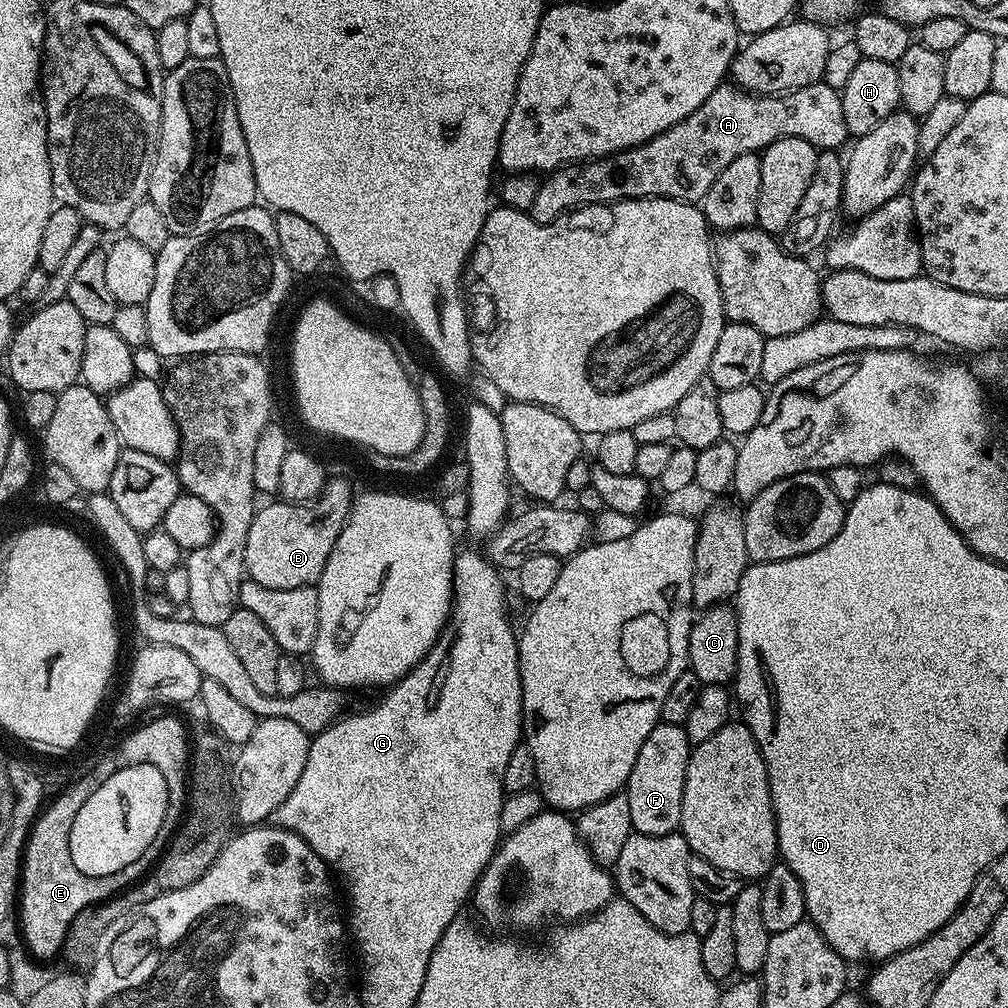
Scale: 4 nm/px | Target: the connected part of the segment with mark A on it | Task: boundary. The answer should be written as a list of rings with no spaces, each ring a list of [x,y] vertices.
[[[735,82],[719,84],[682,122],[670,126],[653,140],[640,144],[637,148],[627,148],[625,152],[615,152],[610,158],[585,160],[578,164],[565,164],[563,168],[545,175],[539,181],[537,197],[534,198],[530,215],[534,222],[549,224],[572,211],[573,208],[585,208],[588,204],[610,204],[618,200],[643,200],[661,196],[667,200],[685,200],[687,204],[696,204],[703,201],[704,196],[714,186],[714,178],[734,162],[742,154],[761,153],[774,142],[782,138],[802,138],[810,142],[818,150],[840,150],[843,144],[849,143],[846,117],[842,114],[842,98],[839,91],[823,82],[802,86],[798,90],[787,94],[773,94],[762,96],[755,92],[747,92]]]

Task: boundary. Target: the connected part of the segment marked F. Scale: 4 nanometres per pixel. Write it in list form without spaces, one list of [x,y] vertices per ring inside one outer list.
[[[661,722],[654,726],[654,730],[650,730],[646,742],[642,742],[642,750],[638,750],[638,758],[634,758],[634,770],[630,770],[626,785],[633,832],[670,836],[679,829],[682,794],[686,786],[686,766],[688,759],[692,757],[693,747],[681,725]]]

